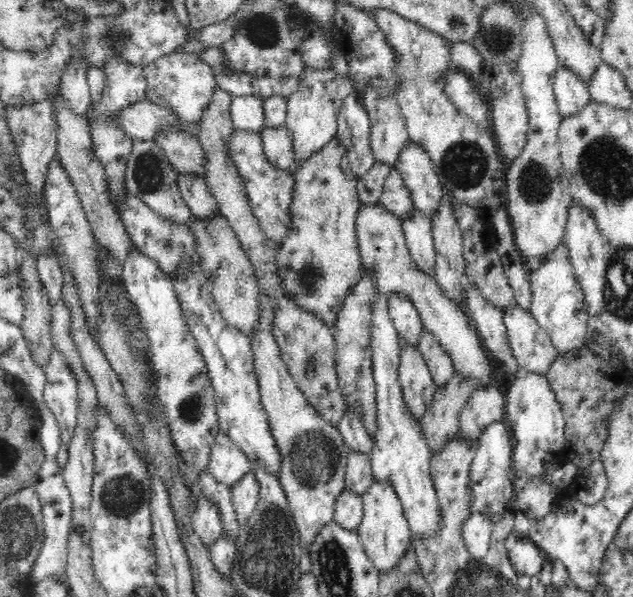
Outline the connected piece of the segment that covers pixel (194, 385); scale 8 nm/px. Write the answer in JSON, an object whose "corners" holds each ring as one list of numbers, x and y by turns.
{"corners":[[133,247,132,253,128,253,124,261,121,279,128,293,128,300,139,311,141,328,149,339,151,365,157,373,157,397,163,407,174,446,180,452,180,458,200,475,209,465,211,446,220,432,216,392,212,387,207,365,182,315,171,277,160,269,158,262]]}

